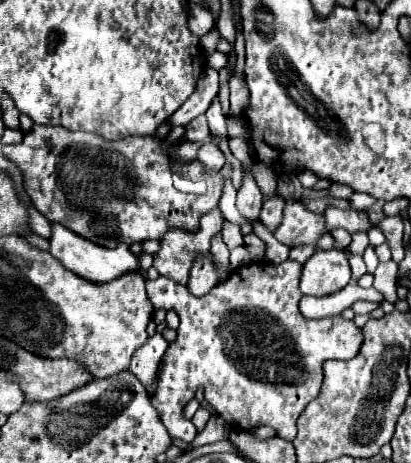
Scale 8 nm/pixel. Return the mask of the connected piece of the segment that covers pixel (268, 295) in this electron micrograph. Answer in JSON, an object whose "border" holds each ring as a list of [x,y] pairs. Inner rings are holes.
{"border":[[[287,259],[285,263],[279,263],[279,265],[271,265],[271,263],[249,263],[249,265],[243,265],[243,267],[239,267],[237,271],[233,271],[231,277],[229,277],[227,281],[215,285],[215,287],[213,287],[207,295],[203,295],[203,297],[195,297],[195,295],[191,295],[191,293],[187,291],[185,285],[179,285],[179,283],[169,281],[169,279],[163,279],[163,277],[159,277],[159,279],[155,279],[155,281],[147,281],[147,297],[149,297],[149,301],[151,301],[154,309],[165,308],[166,311],[175,309],[175,311],[179,313],[179,319],[181,319],[181,323],[179,323],[179,327],[177,327],[177,339],[167,347],[167,351],[165,351],[165,355],[163,355],[163,361],[161,361],[161,365],[159,365],[159,383],[157,383],[155,401],[153,401],[153,403],[155,403],[153,407],[159,411],[161,421],[163,421],[163,425],[167,427],[167,431],[169,431],[171,437],[177,437],[177,439],[181,439],[181,441],[185,441],[185,443],[191,443],[191,441],[195,439],[195,425],[183,417],[183,407],[185,407],[187,401],[191,401],[191,399],[195,397],[197,389],[203,387],[203,391],[205,391],[205,401],[207,401],[211,407],[217,409],[217,413],[223,417],[223,421],[225,421],[227,425],[239,427],[239,429],[243,429],[243,431],[249,431],[249,429],[259,427],[259,425],[269,425],[269,427],[275,429],[277,437],[287,439],[287,441],[293,441],[293,439],[295,439],[295,435],[297,435],[297,425],[295,425],[295,423],[297,423],[297,417],[303,413],[303,409],[307,407],[307,403],[319,395],[319,389],[321,389],[321,383],[323,383],[323,369],[321,369],[323,361],[327,361],[327,359],[351,359],[351,357],[357,355],[357,351],[359,351],[359,347],[361,347],[361,343],[363,343],[361,329],[359,329],[353,321],[345,321],[345,319],[339,317],[339,315],[337,315],[337,317],[323,317],[323,319],[307,319],[307,317],[303,317],[303,313],[301,313],[301,309],[299,309],[299,301],[301,301],[301,297],[303,297],[303,293],[299,291],[299,275],[301,275],[301,269],[303,269],[303,265],[297,263],[297,261],[291,261],[291,259]],[[267,333],[273,333],[273,335],[271,335],[271,337],[273,337],[271,343],[267,343],[269,339],[265,339]]]}

